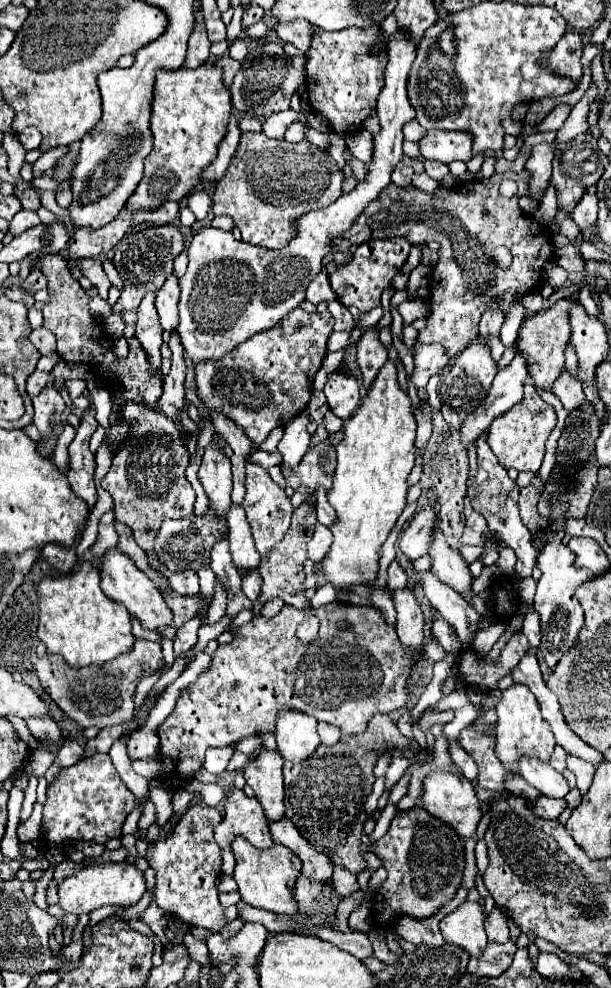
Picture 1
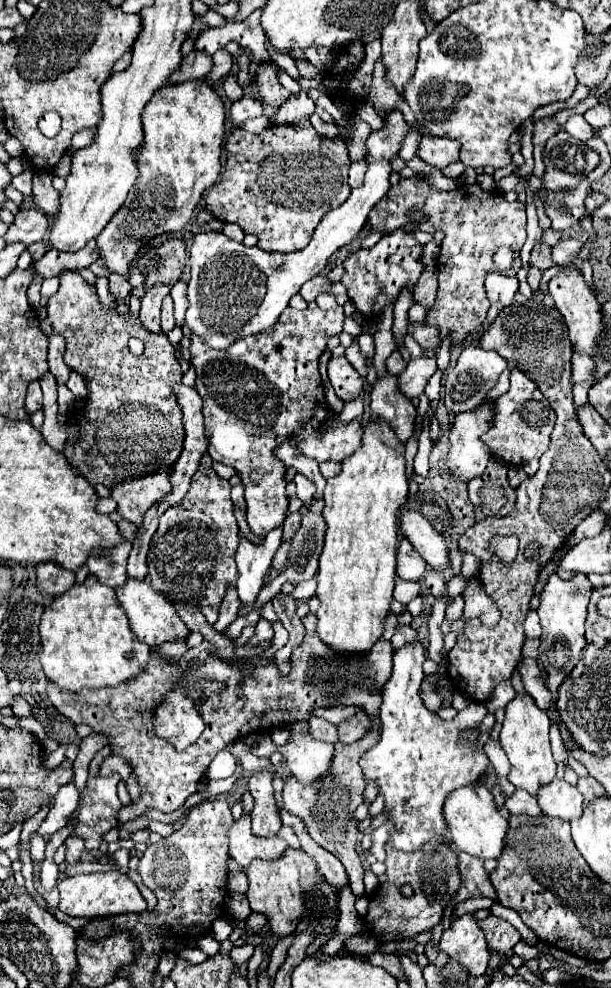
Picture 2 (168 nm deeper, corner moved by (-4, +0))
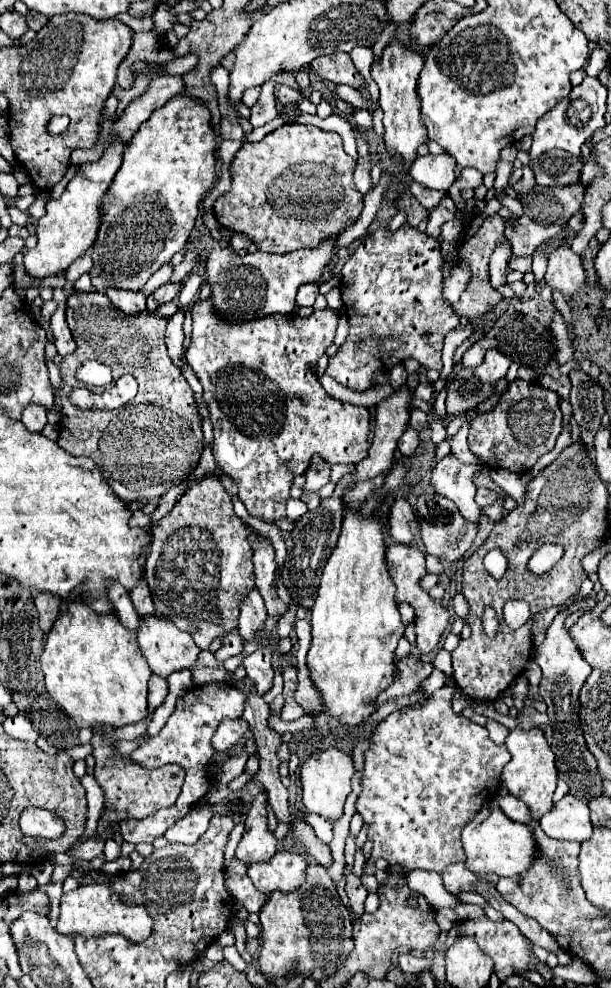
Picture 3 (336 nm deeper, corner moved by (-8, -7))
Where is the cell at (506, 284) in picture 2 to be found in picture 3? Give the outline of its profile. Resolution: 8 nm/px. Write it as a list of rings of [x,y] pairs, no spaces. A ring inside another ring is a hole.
[[[498,246],[498,250],[494,250],[492,258],[490,258],[490,282],[494,288],[506,286],[506,260],[512,254],[510,246]]]

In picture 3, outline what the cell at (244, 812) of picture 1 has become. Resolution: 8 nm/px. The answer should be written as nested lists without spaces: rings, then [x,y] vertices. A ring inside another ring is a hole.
[[[280,850],[280,856],[272,856],[268,862],[248,864],[248,876],[254,886],[264,894],[274,890],[290,892],[302,884],[306,870],[306,858],[296,852]]]

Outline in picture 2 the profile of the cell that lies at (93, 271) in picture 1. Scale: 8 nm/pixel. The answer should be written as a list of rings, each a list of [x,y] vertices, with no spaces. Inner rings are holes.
[[[108,275],[108,279],[110,279],[110,285],[108,285],[108,291],[116,297],[116,299],[124,299],[124,297],[128,297],[130,295],[130,291],[132,291],[132,287],[130,287],[130,283],[124,279],[124,277],[120,277],[120,275]]]

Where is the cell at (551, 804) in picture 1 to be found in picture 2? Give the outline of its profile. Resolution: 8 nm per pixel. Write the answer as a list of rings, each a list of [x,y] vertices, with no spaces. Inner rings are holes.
[[[518,789],[512,797],[508,797],[506,803],[504,803],[504,807],[506,807],[508,813],[512,813],[512,815],[516,815],[516,813],[526,813],[526,815],[532,815],[532,817],[542,815],[536,797],[532,797],[530,793],[526,793],[526,791],[522,791],[522,789]]]

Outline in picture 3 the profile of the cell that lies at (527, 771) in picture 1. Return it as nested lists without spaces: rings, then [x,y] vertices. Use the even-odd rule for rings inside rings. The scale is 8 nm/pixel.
[[[566,794],[554,804],[554,808],[540,818],[540,828],[558,840],[582,842],[590,838],[592,824],[588,818],[588,806],[576,794]]]

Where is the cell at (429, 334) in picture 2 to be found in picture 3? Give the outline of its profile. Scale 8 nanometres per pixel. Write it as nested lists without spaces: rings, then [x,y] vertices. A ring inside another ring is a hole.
[[[402,224],[396,232],[382,228],[364,238],[342,268],[340,292],[350,320],[350,334],[340,346],[340,352],[330,358],[326,374],[350,390],[364,392],[372,386],[372,374],[376,370],[388,370],[404,358],[414,358],[426,368],[440,370],[444,336],[460,322],[452,306],[442,300],[442,264],[444,260],[440,254],[440,242],[418,232],[410,224]]]

